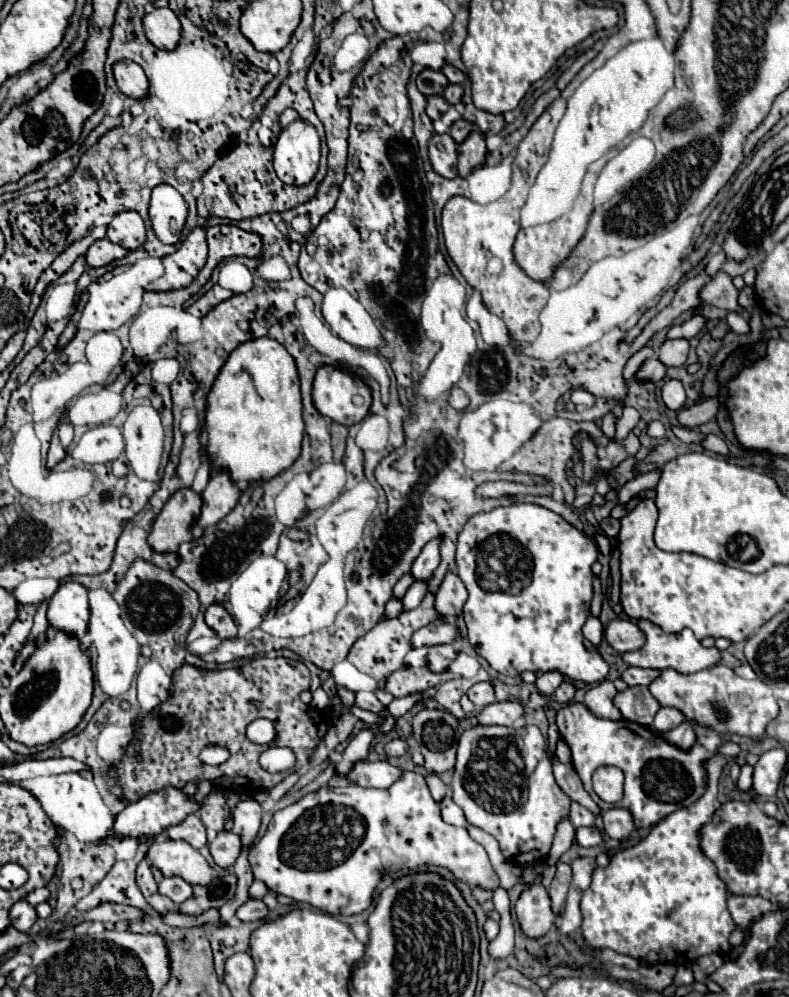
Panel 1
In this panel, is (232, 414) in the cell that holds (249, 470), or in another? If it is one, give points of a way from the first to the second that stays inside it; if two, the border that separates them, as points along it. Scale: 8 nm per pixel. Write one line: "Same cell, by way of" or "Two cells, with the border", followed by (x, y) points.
Same cell, by way of (250, 439)

